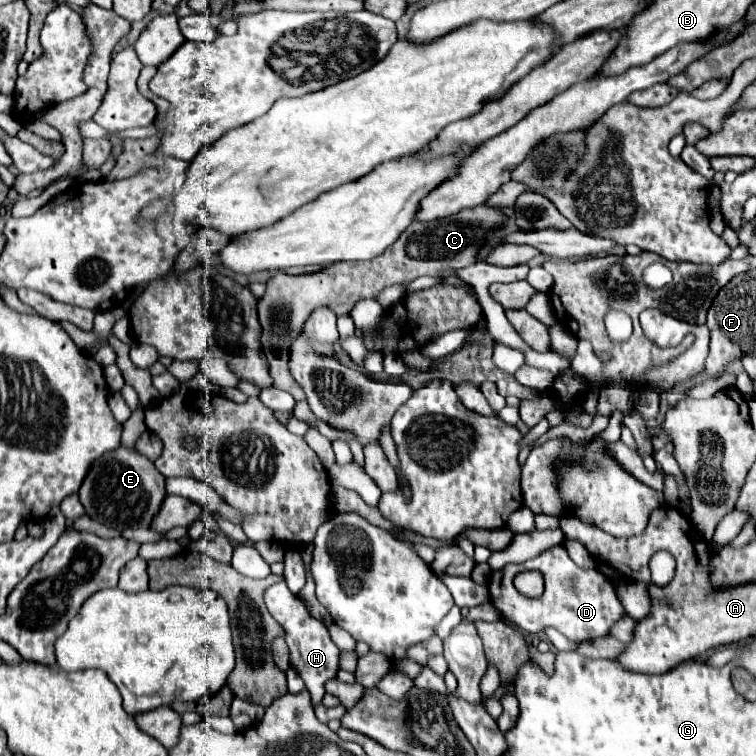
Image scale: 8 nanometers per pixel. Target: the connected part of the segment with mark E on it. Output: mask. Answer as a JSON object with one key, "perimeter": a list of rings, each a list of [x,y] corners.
{"perimeter":[[[119,447],[117,451],[105,453],[101,459],[97,459],[97,463],[93,463],[79,489],[79,497],[87,515],[107,527],[119,531],[127,527],[151,527],[163,499],[167,497],[165,477],[135,449]]]}

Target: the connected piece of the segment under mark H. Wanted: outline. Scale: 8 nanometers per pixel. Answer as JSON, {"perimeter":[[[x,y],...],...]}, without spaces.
{"perimeter":[[[279,581],[265,591],[265,605],[267,605],[269,613],[273,615],[273,619],[285,629],[285,641],[287,641],[289,651],[291,651],[291,667],[305,681],[305,687],[311,693],[311,703],[313,703],[313,707],[317,707],[325,695],[323,683],[327,679],[333,679],[339,671],[339,649],[337,649],[337,645],[331,641],[327,627],[321,621],[311,617],[311,613],[303,605],[303,601],[287,589],[285,581]]]}

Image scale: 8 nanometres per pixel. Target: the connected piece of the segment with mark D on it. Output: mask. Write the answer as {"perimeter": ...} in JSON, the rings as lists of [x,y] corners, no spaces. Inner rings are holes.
{"perimeter":[[[563,545],[549,547],[535,559],[525,561],[521,565],[509,563],[501,571],[493,571],[489,577],[489,591],[491,591],[491,601],[499,609],[499,613],[517,627],[521,627],[523,631],[541,633],[543,627],[555,627],[573,643],[605,637],[613,621],[619,619],[621,613],[625,613],[623,605],[615,595],[611,581],[595,569],[587,571],[575,565],[575,561],[569,557]],[[525,569],[543,571],[545,593],[539,599],[525,599],[525,595],[521,595],[513,587],[513,577]]]}

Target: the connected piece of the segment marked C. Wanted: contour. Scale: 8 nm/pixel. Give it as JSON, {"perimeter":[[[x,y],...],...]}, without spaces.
{"perimeter":[[[479,205],[435,221],[413,221],[399,235],[399,239],[375,259],[333,263],[315,273],[305,275],[275,273],[267,281],[265,295],[257,303],[259,323],[263,327],[261,343],[269,361],[269,375],[273,379],[273,387],[289,391],[295,399],[305,399],[299,383],[289,371],[289,347],[301,335],[303,323],[317,307],[327,307],[335,315],[349,315],[357,301],[377,299],[377,295],[391,285],[409,285],[413,279],[423,275],[455,275],[461,267],[477,263],[477,253],[487,241],[487,235],[505,227],[505,223],[507,215],[501,209]]]}

